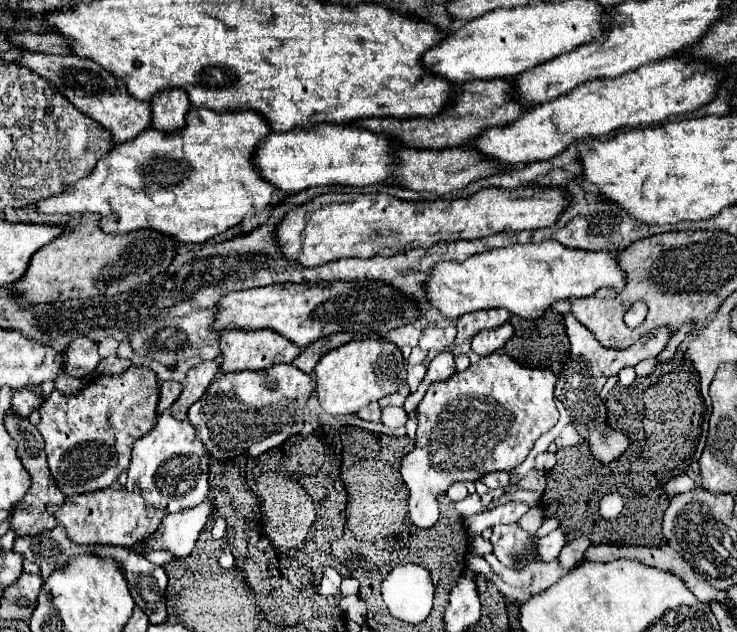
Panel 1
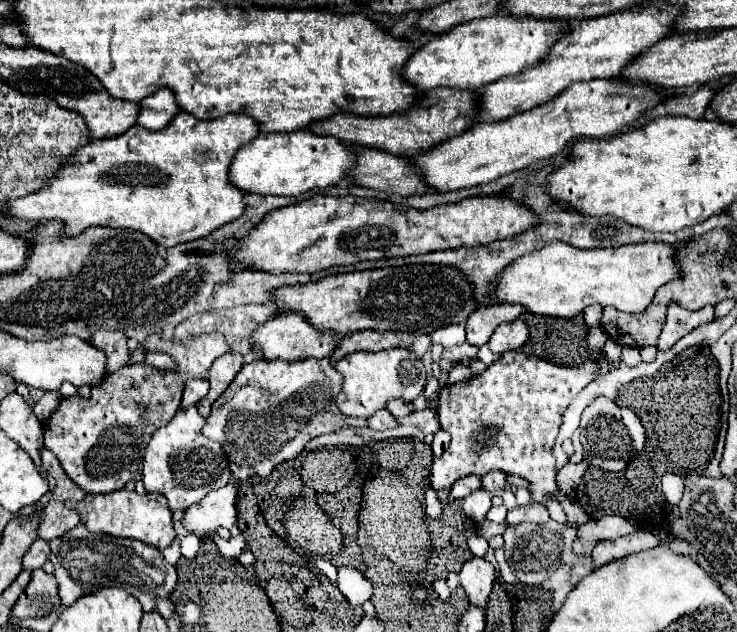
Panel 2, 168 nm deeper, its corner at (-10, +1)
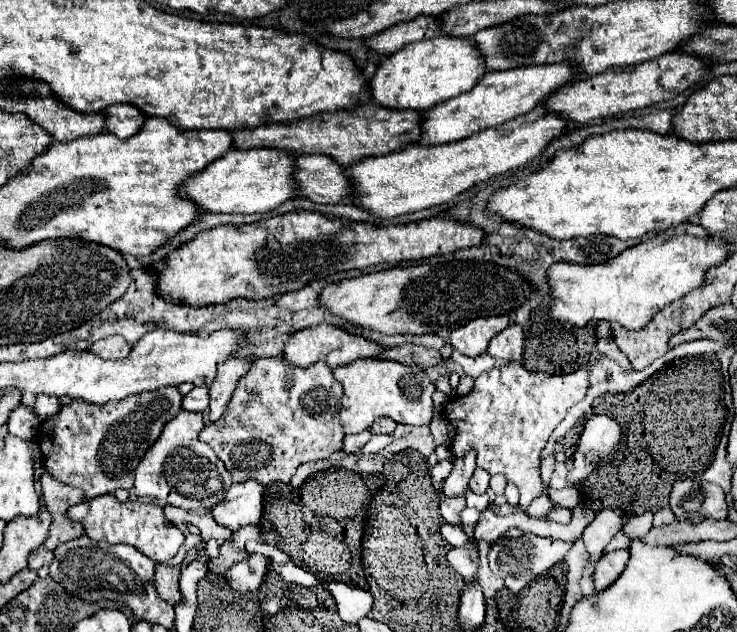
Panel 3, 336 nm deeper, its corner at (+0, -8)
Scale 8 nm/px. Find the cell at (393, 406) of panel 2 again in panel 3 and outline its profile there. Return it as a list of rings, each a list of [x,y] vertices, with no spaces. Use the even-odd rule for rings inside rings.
[[[382,418],[382,420],[376,420],[370,428],[372,434],[392,434],[396,428],[396,422],[390,420],[390,418]]]

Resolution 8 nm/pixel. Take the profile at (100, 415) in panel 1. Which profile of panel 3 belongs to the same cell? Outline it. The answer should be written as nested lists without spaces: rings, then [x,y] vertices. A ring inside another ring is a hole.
[[[174,386],[142,392],[138,396],[128,396],[122,402],[102,406],[72,400],[68,406],[62,406],[58,414],[40,424],[38,444],[44,466],[62,484],[82,488],[86,498],[112,494],[118,488],[130,490],[138,462],[158,440],[166,422],[170,422],[180,410],[182,396]]]

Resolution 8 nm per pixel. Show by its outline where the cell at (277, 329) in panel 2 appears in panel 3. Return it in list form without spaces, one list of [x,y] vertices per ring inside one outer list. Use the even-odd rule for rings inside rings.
[[[322,322],[320,326],[312,326],[312,328],[304,328],[304,330],[298,330],[286,344],[286,354],[284,354],[284,360],[296,364],[296,366],[310,366],[314,362],[320,362],[324,360],[330,368],[336,368],[336,366],[344,366],[348,362],[354,362],[358,358],[376,358],[380,352],[384,352],[386,348],[364,338],[364,336],[356,336],[356,334],[350,334],[346,332],[344,328],[338,328],[338,326],[332,326],[328,322]]]

